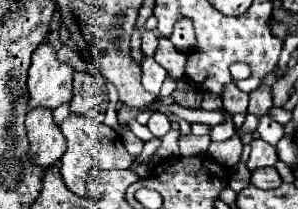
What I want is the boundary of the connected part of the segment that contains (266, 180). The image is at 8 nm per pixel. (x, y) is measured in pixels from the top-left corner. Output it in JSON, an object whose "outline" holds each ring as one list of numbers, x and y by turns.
{"outline":[[265,167,265,169,257,169,251,175,251,185,255,185,257,189,277,189,281,185,281,177,277,173,275,167]]}

